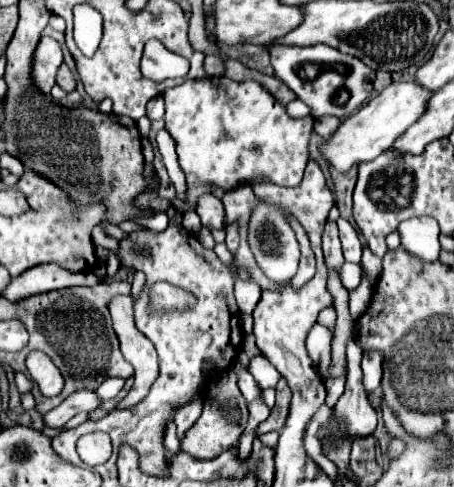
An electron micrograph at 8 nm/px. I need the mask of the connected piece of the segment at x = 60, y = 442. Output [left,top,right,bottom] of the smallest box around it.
[53,426,87,464]

